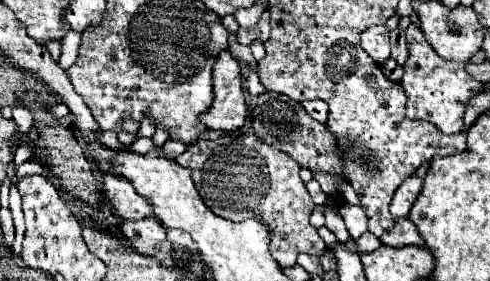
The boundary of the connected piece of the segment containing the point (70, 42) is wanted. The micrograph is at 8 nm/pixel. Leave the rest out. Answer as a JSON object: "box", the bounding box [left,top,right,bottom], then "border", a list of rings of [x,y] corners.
{"box":[58,30,80,70],"border":[[[70,30],[64,38],[62,38],[62,56],[58,60],[58,66],[62,70],[68,70],[74,62],[76,62],[76,56],[78,56],[78,48],[80,48],[80,34]]]}

